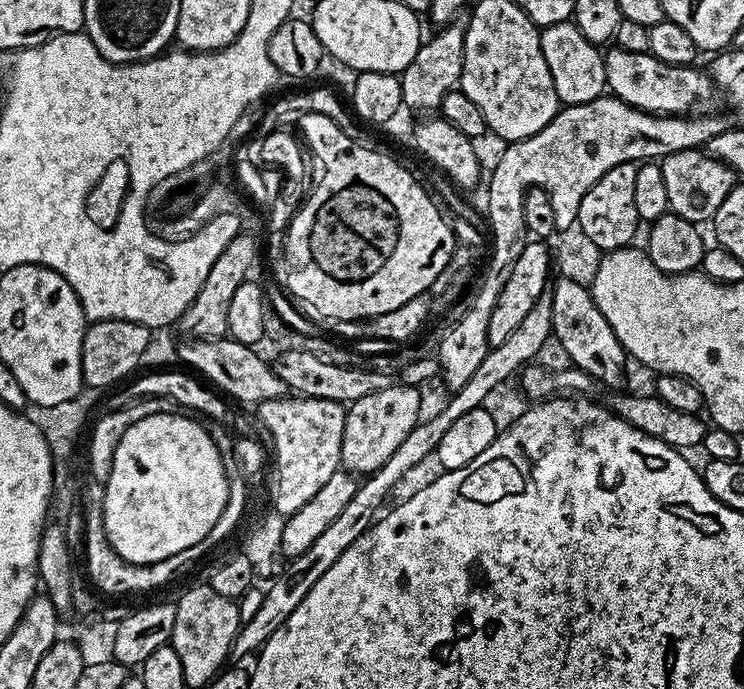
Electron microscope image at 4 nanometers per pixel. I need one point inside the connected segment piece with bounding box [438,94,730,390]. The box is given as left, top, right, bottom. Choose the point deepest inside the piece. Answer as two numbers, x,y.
583,142

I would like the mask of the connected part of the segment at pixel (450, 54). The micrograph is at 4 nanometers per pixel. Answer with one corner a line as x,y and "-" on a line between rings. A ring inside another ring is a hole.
455,18
436,30
429,40
427,37
426,42
421,43
418,54
414,54
414,62
410,62
410,66
406,66
404,71
399,73
405,109
413,108
416,112
424,112
420,114
435,113
442,98
446,98
446,94
459,85
467,29
467,19

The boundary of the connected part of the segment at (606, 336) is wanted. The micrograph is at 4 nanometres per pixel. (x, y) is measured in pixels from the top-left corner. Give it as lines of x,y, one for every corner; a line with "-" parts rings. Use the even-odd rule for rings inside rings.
560,276
557,284
550,288
552,305
552,334
555,343
560,343
560,348
569,356
571,367
582,370
591,376
593,381
604,384
616,384
624,376
624,360
626,353
624,347
618,342
610,322
598,310
594,302
589,285
579,285
570,279

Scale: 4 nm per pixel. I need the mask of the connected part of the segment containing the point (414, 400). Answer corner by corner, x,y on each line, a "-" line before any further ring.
393,382
386,390
366,394
366,398
358,398
353,404
347,405
342,430
342,450
340,451
343,471
351,472
360,478
367,478
386,463
387,459
398,450
398,446
402,446
406,434
410,434
410,430
414,430
414,426
422,419
420,392
419,387
403,382

